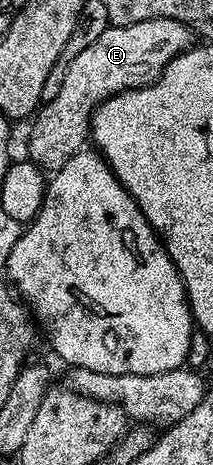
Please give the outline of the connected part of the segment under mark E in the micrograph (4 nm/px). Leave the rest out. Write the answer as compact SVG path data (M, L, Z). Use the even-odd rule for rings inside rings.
M149 19L136 21L136 25L104 29L104 33L100 33L100 37L96 37L96 41L92 41L92 45L78 54L72 65L68 65L68 74L60 85L60 93L45 100L33 116L29 124L29 162L46 173L60 170L64 161L87 146L94 110L105 99L122 91L131 91L133 87L147 87L160 78L162 71L181 51L188 50L191 45L190 28L171 19Z

